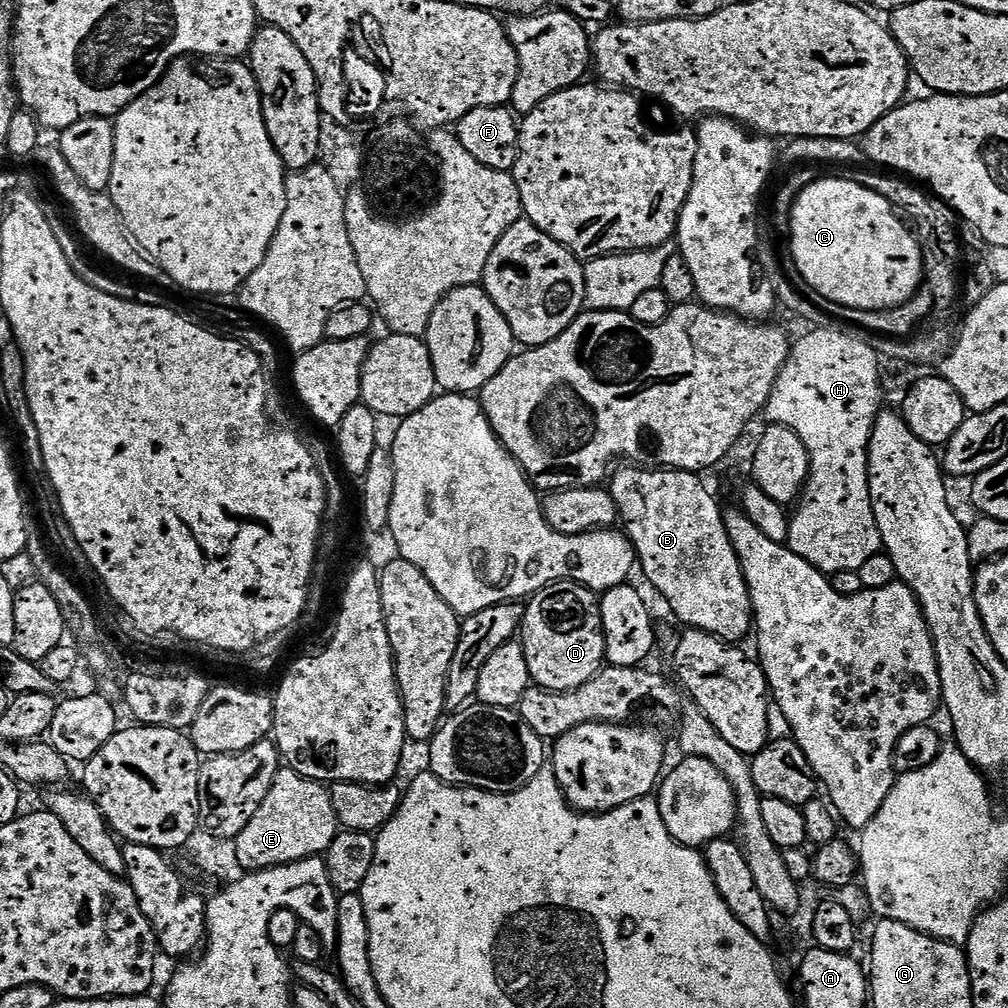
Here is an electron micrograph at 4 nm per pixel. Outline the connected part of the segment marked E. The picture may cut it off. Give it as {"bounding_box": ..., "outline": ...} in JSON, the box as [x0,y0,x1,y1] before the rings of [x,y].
{"bounding_box":[234,766,337,873],"outline":[[[284,766],[274,778],[274,786],[270,786],[270,794],[266,794],[266,802],[262,802],[258,814],[254,814],[254,818],[246,822],[246,830],[242,830],[242,834],[236,836],[234,843],[238,862],[245,873],[251,873],[262,871],[264,868],[282,867],[285,864],[296,863],[300,859],[323,857],[334,842],[337,831],[331,791],[321,781],[311,780],[301,772]]]}

